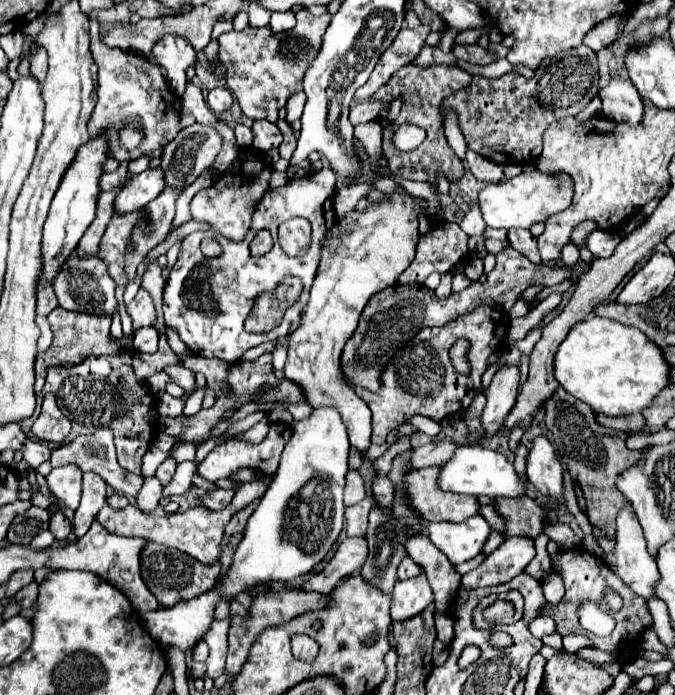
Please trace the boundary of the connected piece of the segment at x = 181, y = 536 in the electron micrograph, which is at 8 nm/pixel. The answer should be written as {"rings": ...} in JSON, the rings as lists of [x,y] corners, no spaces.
{"rings":[[[253,480],[243,484],[237,492],[233,502],[221,510],[221,512],[211,512],[205,510],[205,506],[195,506],[189,508],[187,512],[177,512],[177,514],[163,514],[163,516],[153,516],[153,514],[143,514],[139,512],[135,506],[127,506],[121,510],[111,508],[109,504],[105,504],[99,512],[97,512],[97,522],[109,530],[111,534],[117,536],[137,536],[143,538],[147,542],[157,542],[157,544],[165,544],[171,548],[177,548],[193,558],[197,558],[203,564],[211,564],[217,562],[219,554],[221,554],[221,538],[223,538],[223,530],[225,524],[231,520],[231,516],[235,512],[239,512],[243,506],[247,506],[249,502],[253,502],[257,496],[263,496],[267,490],[267,484],[263,480]]]}

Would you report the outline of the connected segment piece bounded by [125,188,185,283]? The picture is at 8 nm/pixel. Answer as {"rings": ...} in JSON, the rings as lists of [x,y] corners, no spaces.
{"rings":[[[165,188],[159,198],[149,202],[149,206],[145,206],[145,212],[149,214],[149,224],[137,226],[137,230],[133,230],[135,250],[125,254],[127,258],[125,272],[129,283],[135,278],[137,264],[145,258],[145,254],[153,250],[159,242],[163,242],[165,236],[169,234],[175,216],[175,202],[183,190],[185,188]]]}

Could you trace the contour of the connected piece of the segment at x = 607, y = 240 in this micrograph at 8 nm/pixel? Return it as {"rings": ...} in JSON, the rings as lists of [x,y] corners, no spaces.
{"rings":[[[595,230],[593,234],[589,234],[587,238],[587,248],[591,250],[591,254],[595,258],[607,258],[613,254],[613,250],[617,248],[617,244],[621,242],[621,236],[615,232],[605,232],[605,230]]]}

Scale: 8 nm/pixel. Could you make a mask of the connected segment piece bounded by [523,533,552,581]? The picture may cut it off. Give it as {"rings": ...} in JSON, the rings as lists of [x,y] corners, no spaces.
{"rings":[[[542,533],[535,539],[536,556],[523,571],[537,580],[544,580],[552,571],[550,557],[547,552],[547,543],[550,541],[547,535]]]}

